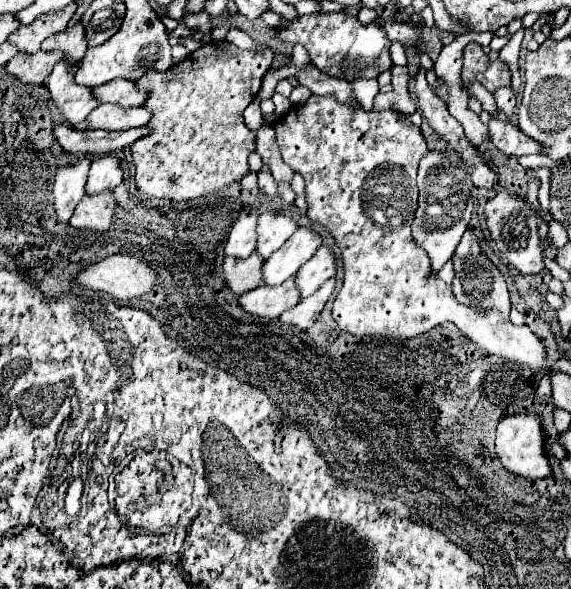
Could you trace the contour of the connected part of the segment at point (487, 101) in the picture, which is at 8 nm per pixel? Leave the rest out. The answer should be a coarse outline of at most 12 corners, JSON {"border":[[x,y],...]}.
{"border":[[472,84],[472,94],[482,102],[482,108],[496,114],[494,96],[484,92],[480,84]]}

